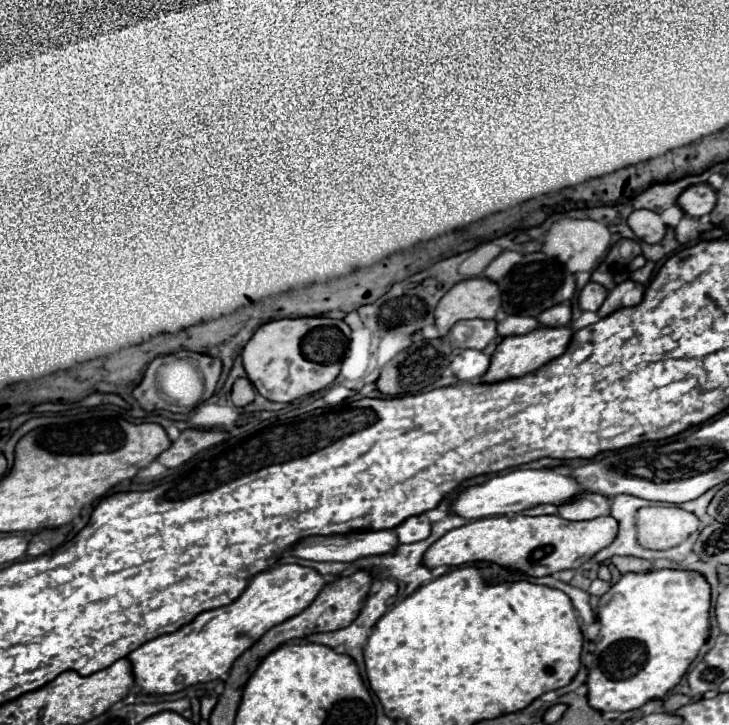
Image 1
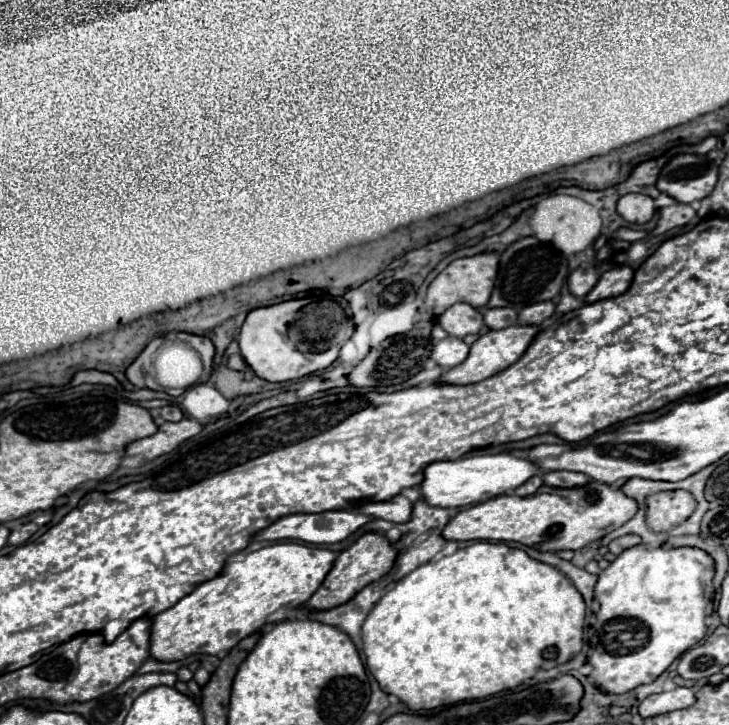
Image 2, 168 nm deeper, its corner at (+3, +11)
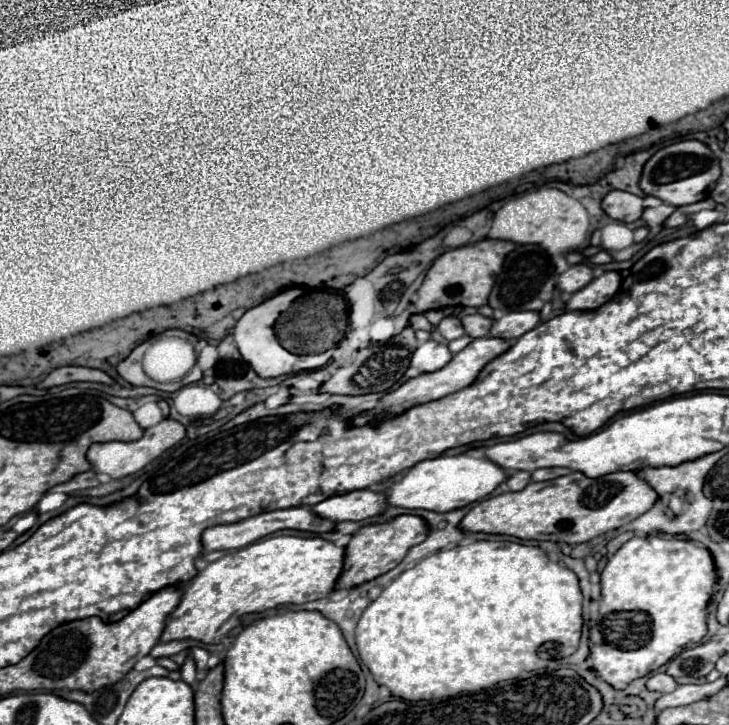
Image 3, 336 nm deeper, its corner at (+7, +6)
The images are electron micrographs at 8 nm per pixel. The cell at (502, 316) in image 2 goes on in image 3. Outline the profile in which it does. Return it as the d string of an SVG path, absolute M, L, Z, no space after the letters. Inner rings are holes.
M479 313L475 315L467 315L461 319L463 325L465 325L465 331L467 335L471 335L473 339L475 337L487 337L489 331L491 331L491 325L493 325L493 319L491 317L483 317Z

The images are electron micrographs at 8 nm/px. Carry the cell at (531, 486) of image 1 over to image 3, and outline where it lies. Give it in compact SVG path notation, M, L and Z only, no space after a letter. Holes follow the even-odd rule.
M443 455L437 459L419 461L413 469L403 471L399 481L395 481L395 485L387 489L385 495L389 505L447 513L447 511L471 505L475 501L481 501L485 495L493 493L507 479L509 479L509 473L489 459L477 459L469 455L455 455L455 457Z

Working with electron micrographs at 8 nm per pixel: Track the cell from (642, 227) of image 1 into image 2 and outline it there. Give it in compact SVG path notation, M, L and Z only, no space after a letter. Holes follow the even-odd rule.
M625 194L617 200L617 212L627 222L645 224L653 218L655 204L653 204L653 198L645 194Z

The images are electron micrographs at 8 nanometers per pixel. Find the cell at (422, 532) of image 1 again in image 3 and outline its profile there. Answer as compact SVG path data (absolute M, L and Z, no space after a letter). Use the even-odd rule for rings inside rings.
M371 489L353 491L341 497L331 497L315 507L311 507L317 515L331 521L363 521L375 515L381 515L389 507L385 493L377 493Z

